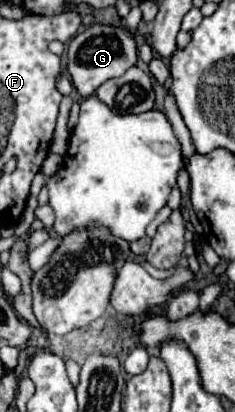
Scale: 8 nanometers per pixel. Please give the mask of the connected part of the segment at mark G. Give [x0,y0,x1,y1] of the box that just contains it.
[67,25,137,99]

